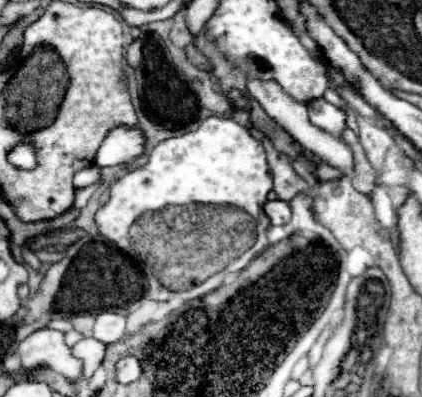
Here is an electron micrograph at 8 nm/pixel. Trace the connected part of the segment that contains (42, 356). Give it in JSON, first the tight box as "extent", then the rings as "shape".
{"extent":[16,329,84,381],"shape":[[[56,329],[34,331],[18,345],[16,355],[20,357],[26,371],[50,367],[72,381],[78,381],[84,369],[84,363],[72,355],[72,347],[66,345],[64,333]]]}

